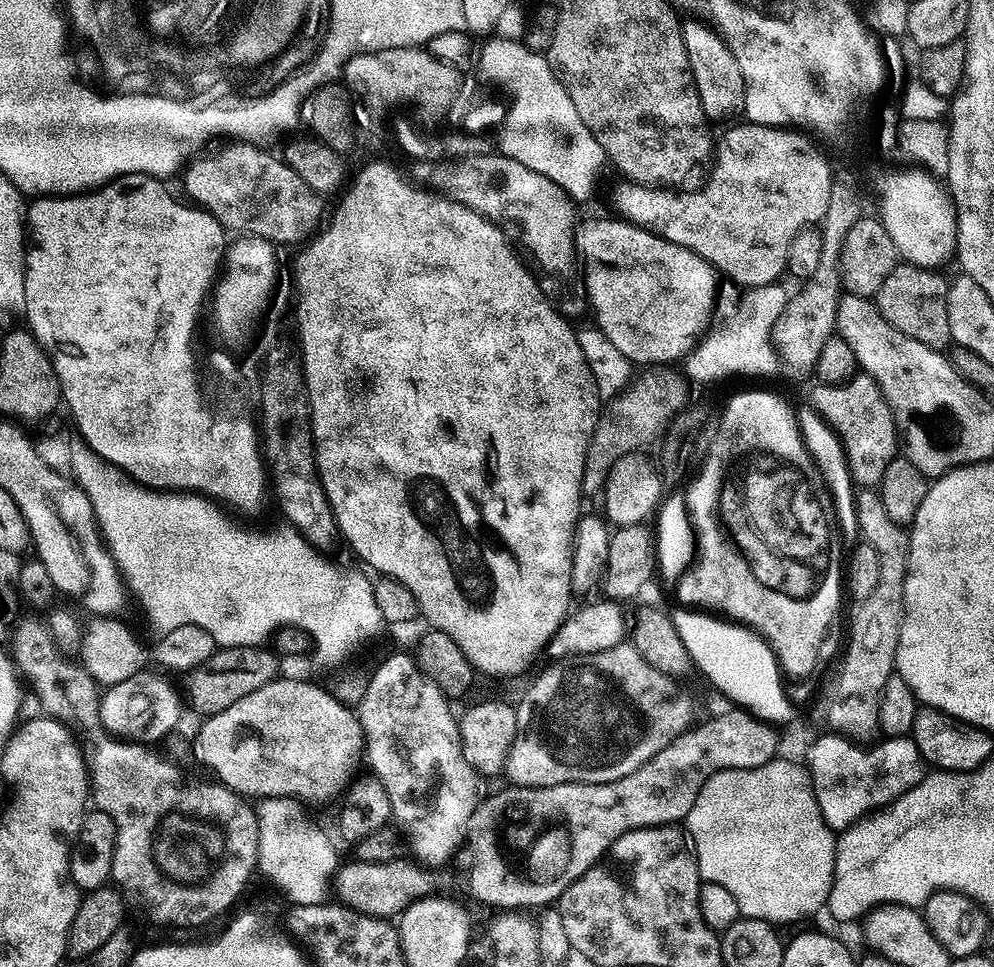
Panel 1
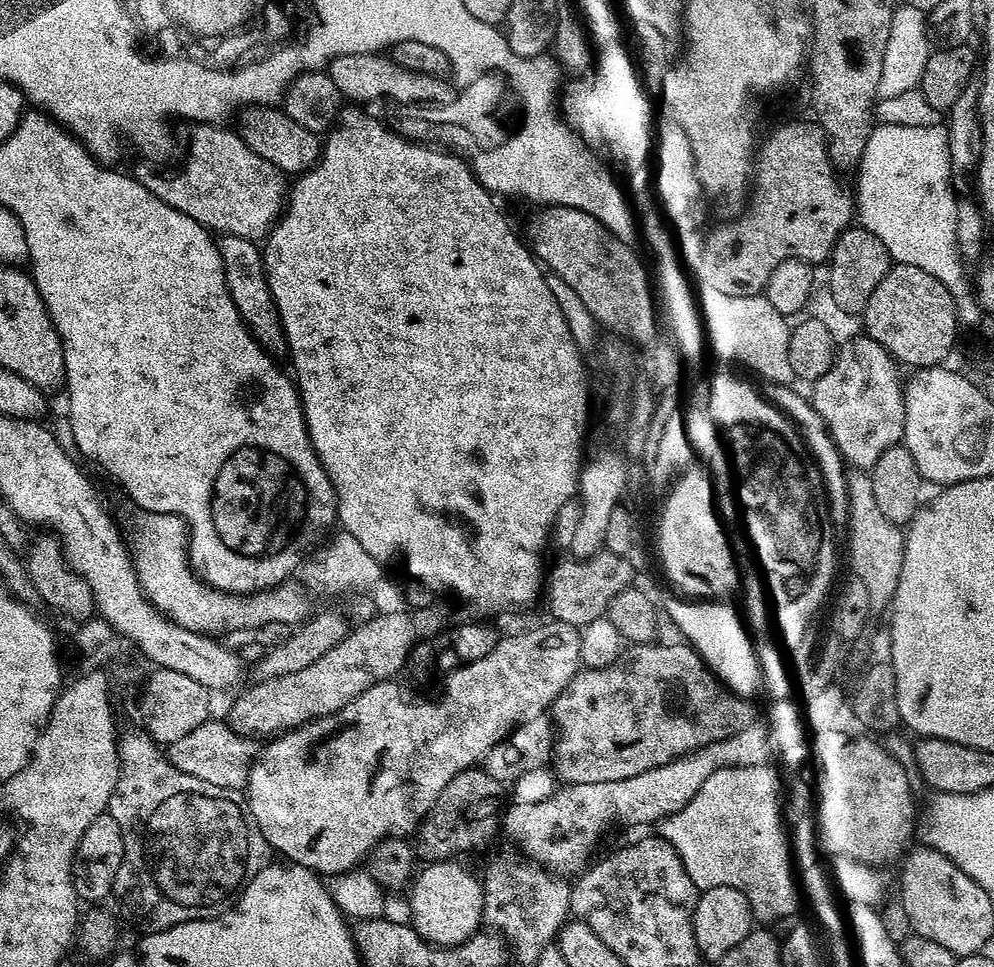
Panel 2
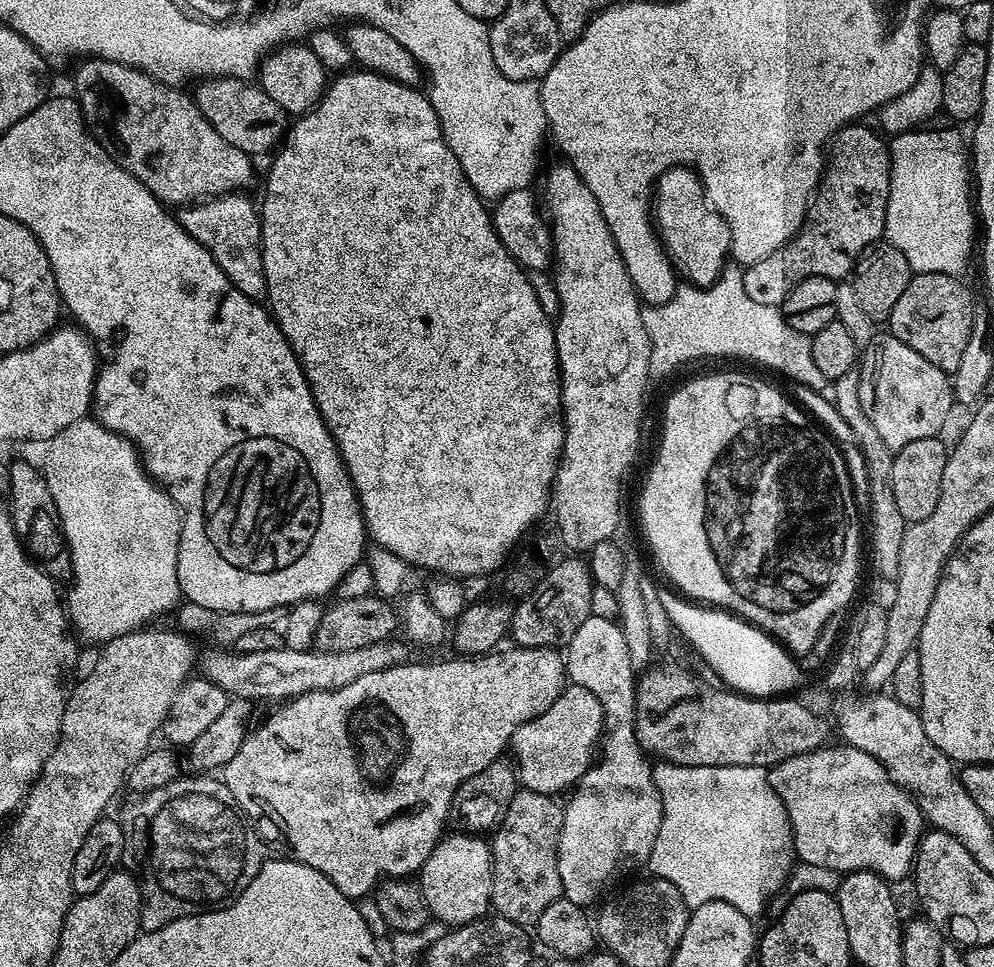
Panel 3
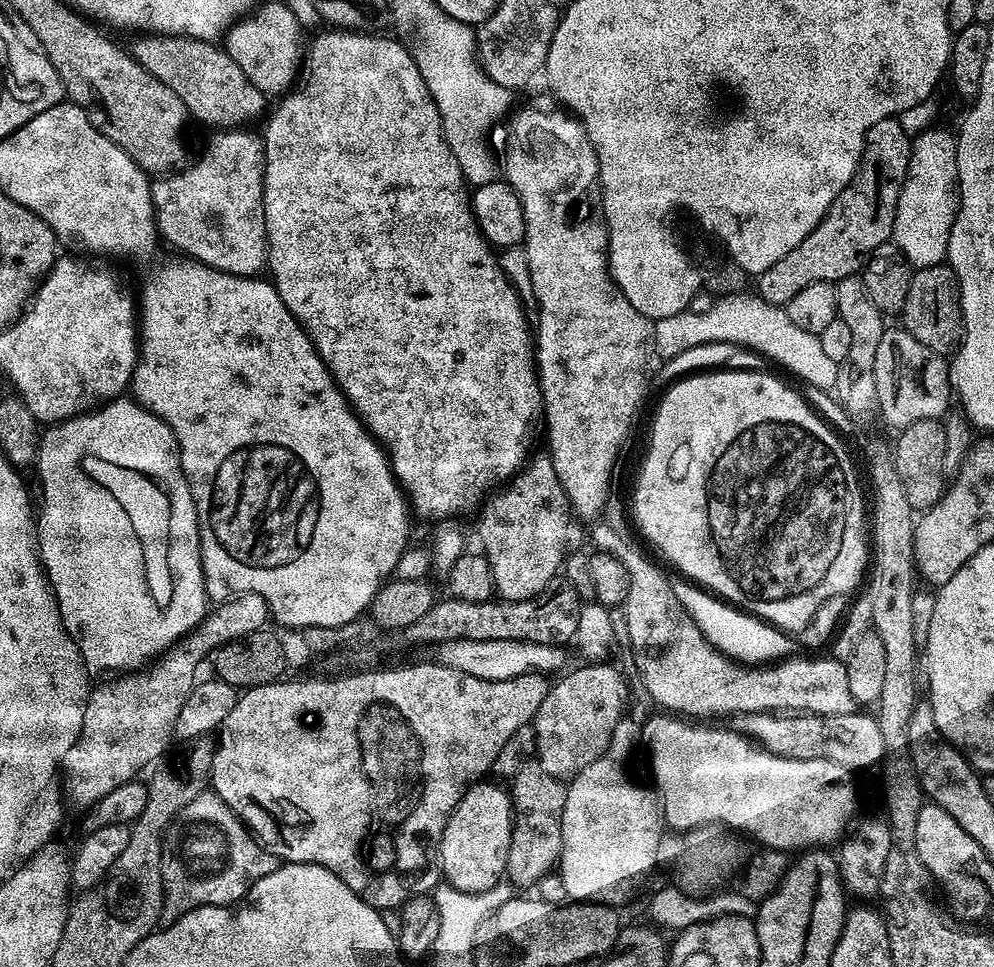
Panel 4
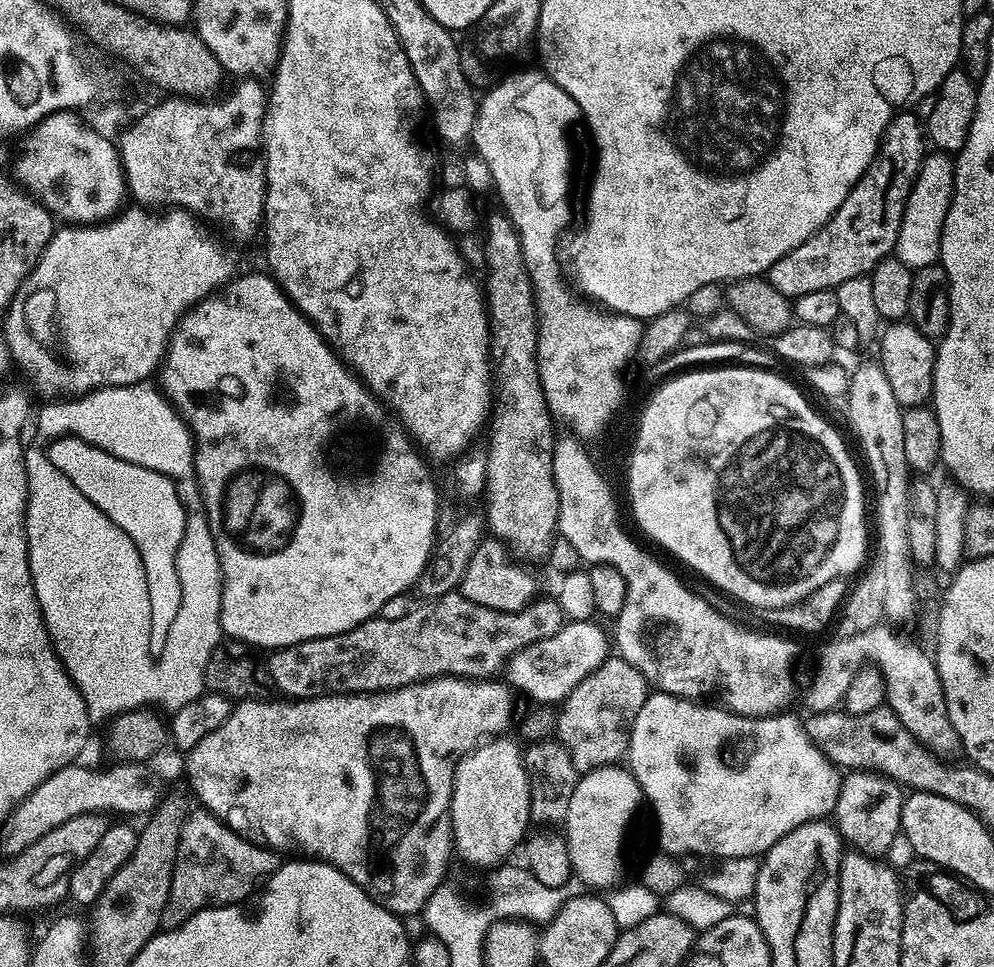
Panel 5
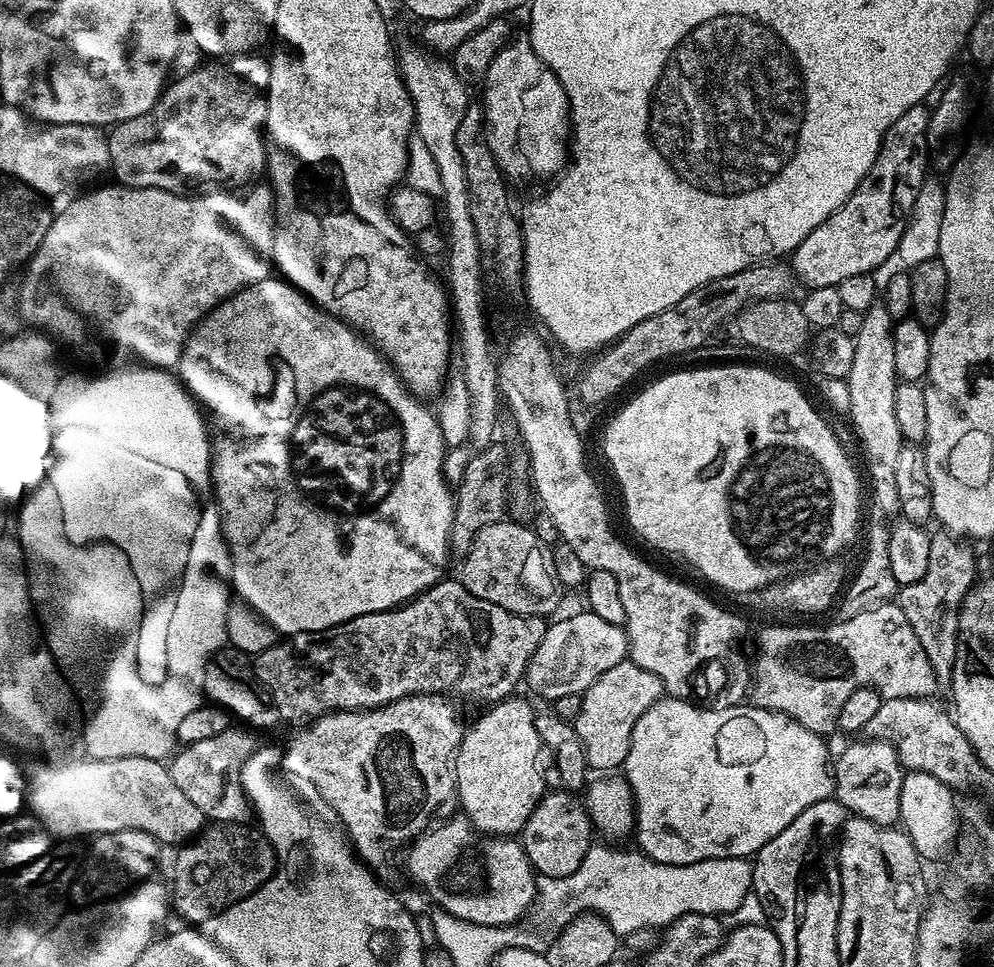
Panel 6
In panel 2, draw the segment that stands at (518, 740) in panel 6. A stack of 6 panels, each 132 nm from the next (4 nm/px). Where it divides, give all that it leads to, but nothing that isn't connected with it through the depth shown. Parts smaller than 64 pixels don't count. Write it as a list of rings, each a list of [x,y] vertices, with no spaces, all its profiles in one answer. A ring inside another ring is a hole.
[[[455,859],[424,864],[410,884],[412,892],[411,927],[417,935],[433,946],[449,948],[473,936],[481,927],[484,915],[484,889]]]

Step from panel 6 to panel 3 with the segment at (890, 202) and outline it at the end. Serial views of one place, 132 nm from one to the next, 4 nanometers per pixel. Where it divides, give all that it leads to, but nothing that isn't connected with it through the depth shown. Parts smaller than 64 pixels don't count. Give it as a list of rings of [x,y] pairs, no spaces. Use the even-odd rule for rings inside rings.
[[[853,122],[836,133],[820,186],[800,231],[774,254],[743,269],[746,294],[754,302],[779,305],[792,285],[805,276],[847,277],[865,248],[883,237],[891,158],[885,137],[876,132],[871,132],[864,122]]]

